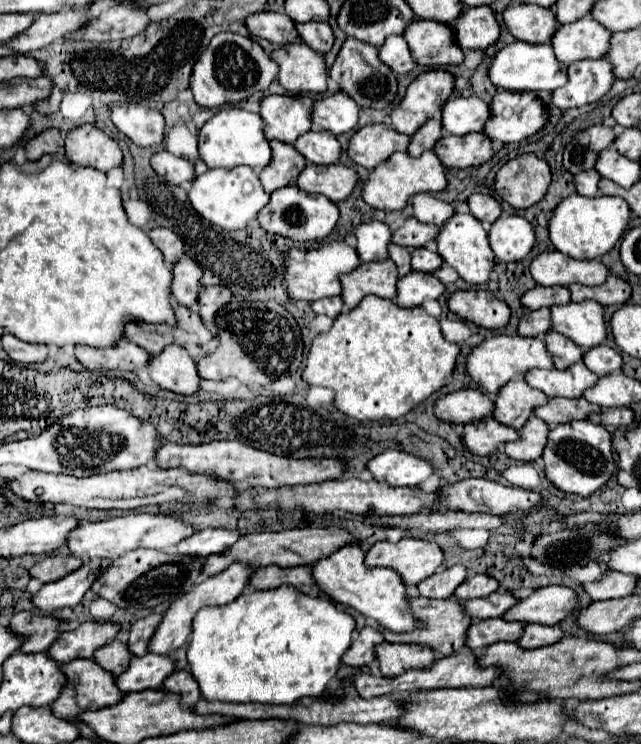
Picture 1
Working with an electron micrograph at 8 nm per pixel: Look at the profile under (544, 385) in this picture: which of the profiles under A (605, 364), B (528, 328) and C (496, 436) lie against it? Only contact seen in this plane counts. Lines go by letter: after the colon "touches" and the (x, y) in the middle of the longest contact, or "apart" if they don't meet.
A: touches (590, 369)
B: apart
C: apart

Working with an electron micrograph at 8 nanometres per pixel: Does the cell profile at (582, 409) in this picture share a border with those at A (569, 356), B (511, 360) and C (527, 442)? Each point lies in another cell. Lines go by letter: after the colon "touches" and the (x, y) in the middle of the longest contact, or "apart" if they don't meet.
A: apart
B: apart
C: touches (542, 420)

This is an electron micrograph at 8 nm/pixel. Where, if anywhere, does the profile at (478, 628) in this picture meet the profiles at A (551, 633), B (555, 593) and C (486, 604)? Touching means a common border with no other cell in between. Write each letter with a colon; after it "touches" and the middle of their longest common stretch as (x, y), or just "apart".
A: touches (521, 633)
B: touches (512, 621)
C: touches (486, 618)

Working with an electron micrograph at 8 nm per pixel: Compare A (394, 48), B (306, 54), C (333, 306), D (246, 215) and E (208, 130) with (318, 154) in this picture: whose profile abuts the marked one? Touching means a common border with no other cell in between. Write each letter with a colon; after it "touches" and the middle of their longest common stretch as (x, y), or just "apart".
A: apart
B: apart
C: apart
D: apart
E: apart

